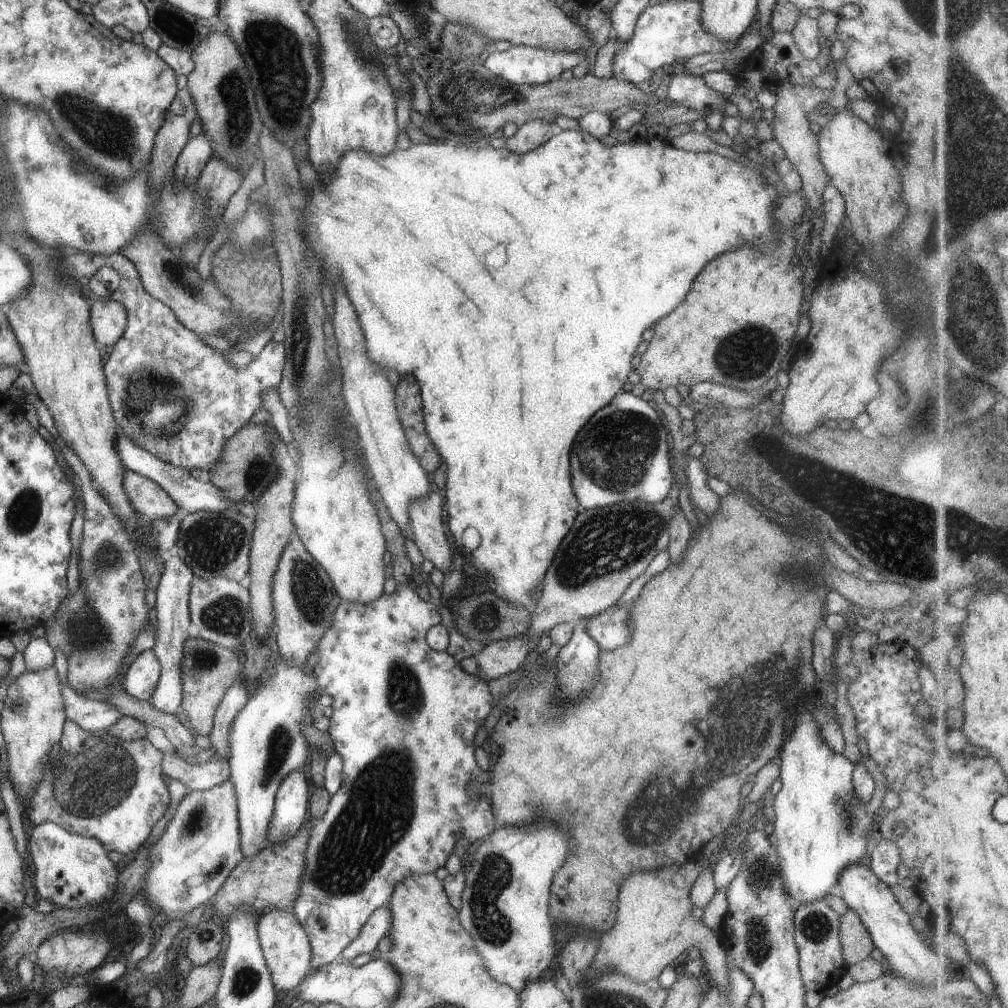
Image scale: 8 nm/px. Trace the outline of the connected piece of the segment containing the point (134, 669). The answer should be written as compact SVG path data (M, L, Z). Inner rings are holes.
M146 649L133 660L123 678L125 691L132 698L149 700L156 690L162 668L156 652Z

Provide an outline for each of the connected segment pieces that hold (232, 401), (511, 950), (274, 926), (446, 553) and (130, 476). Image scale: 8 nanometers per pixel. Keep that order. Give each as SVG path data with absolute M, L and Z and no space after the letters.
M114 252L110 256L102 254L60 254L56 262L56 272L60 278L72 278L80 284L82 294L88 301L100 300L94 296L88 288L90 278L96 274L98 268L108 266L120 274L120 286L114 294L110 294L108 300L120 302L128 312L128 324L126 332L117 344L112 346L112 352L108 354L106 370L107 386L110 404L113 410L117 426L136 444L154 454L169 465L181 467L187 470L200 468L210 472L222 458L224 444L250 423L250 419L258 408L261 408L262 394L268 392L268 388L277 387L283 379L283 368L285 365L285 346L273 340L260 349L248 366L236 368L234 364L226 360L226 356L218 349L211 348L200 338L199 334L188 330L174 311L166 304L162 304L154 298L142 284L138 269L134 263L122 253Z
M550 822L526 828L500 826L474 846L472 864L465 869L462 908L458 911L460 924L474 940L474 948L482 956L490 976L500 984L512 986L519 993L526 988L526 984L538 980L540 973L552 964L552 958L556 956L553 925L548 916L548 898L552 876L564 862L568 850L566 846L568 838L564 838L564 832L556 830Z
M266 910L258 919L258 936L266 964L272 972L272 982L278 992L292 991L312 972L312 946L293 911Z
M428 492L424 498L418 498L408 508L410 524L414 532L413 541L422 556L432 561L435 568L448 574L452 570L452 554L455 545L448 542L442 522L442 509L445 498L438 492Z
M126 470L124 490L134 510L149 520L170 518L180 511L174 499L156 482L141 474Z

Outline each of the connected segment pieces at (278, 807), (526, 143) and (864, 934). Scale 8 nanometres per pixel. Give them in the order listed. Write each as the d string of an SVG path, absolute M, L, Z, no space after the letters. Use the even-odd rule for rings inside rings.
M292 770L280 784L275 798L272 822L268 826L268 841L272 844L292 838L306 820L308 782L304 770Z
M530 120L530 122L518 127L516 134L506 140L505 146L516 154L526 154L526 152L532 152L538 146L548 142L560 131L561 128L555 121Z
M848 909L848 912L841 916L840 922L839 937L842 943L842 954L849 968L870 957L875 944L860 916L856 914L856 910Z

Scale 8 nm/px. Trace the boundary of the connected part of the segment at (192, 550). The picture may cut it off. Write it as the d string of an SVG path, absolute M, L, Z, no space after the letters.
M240 511L187 513L180 523L175 544L177 556L184 560L196 577L226 577L240 582L249 572L254 531L255 520Z

